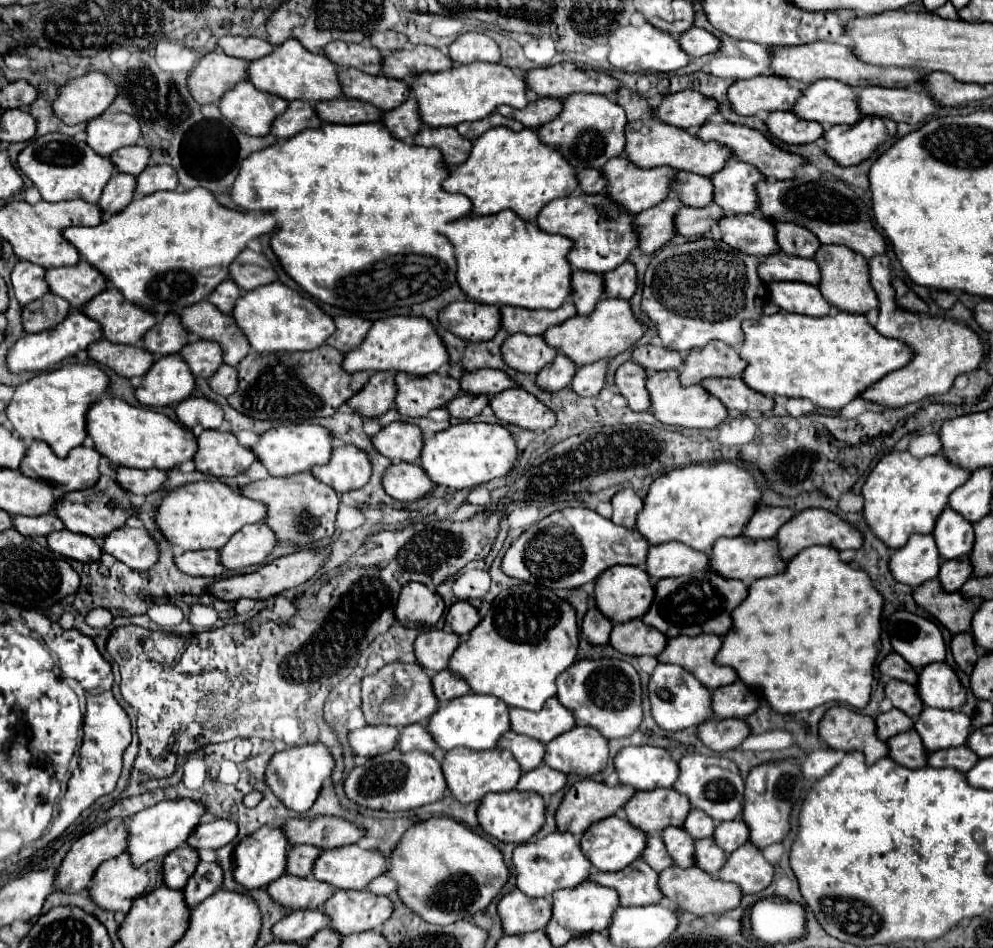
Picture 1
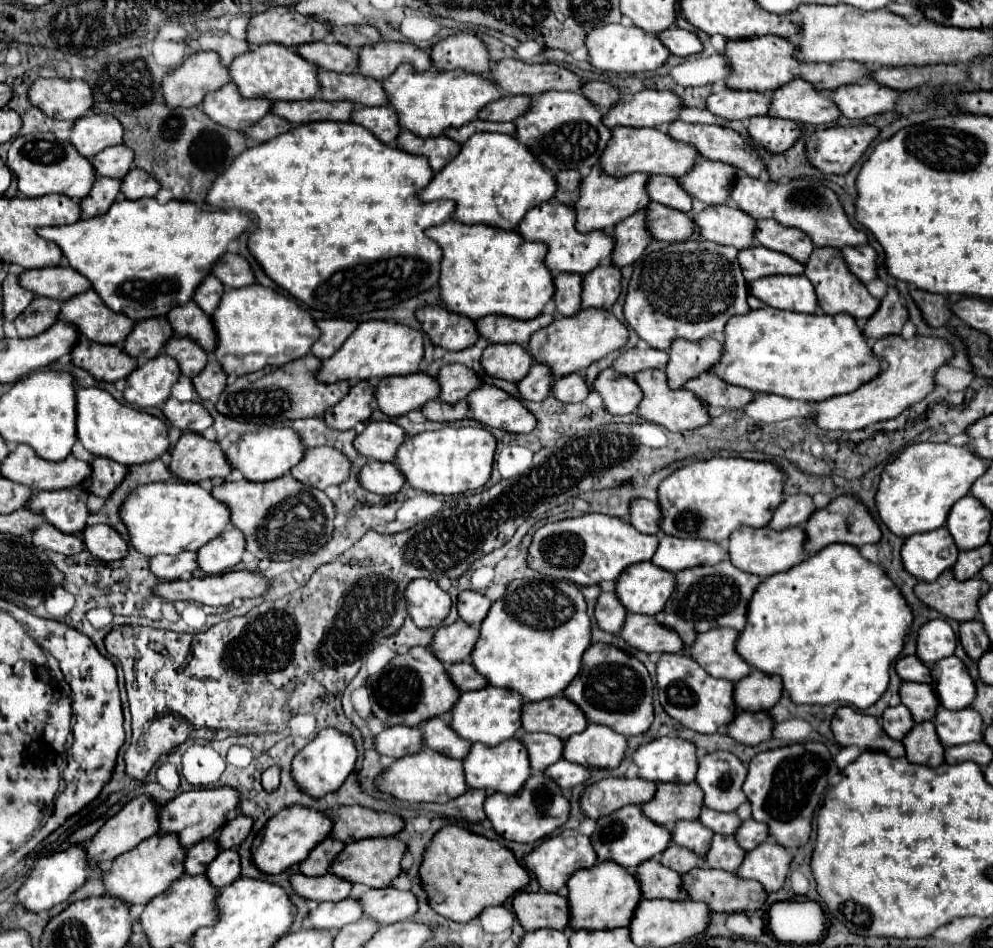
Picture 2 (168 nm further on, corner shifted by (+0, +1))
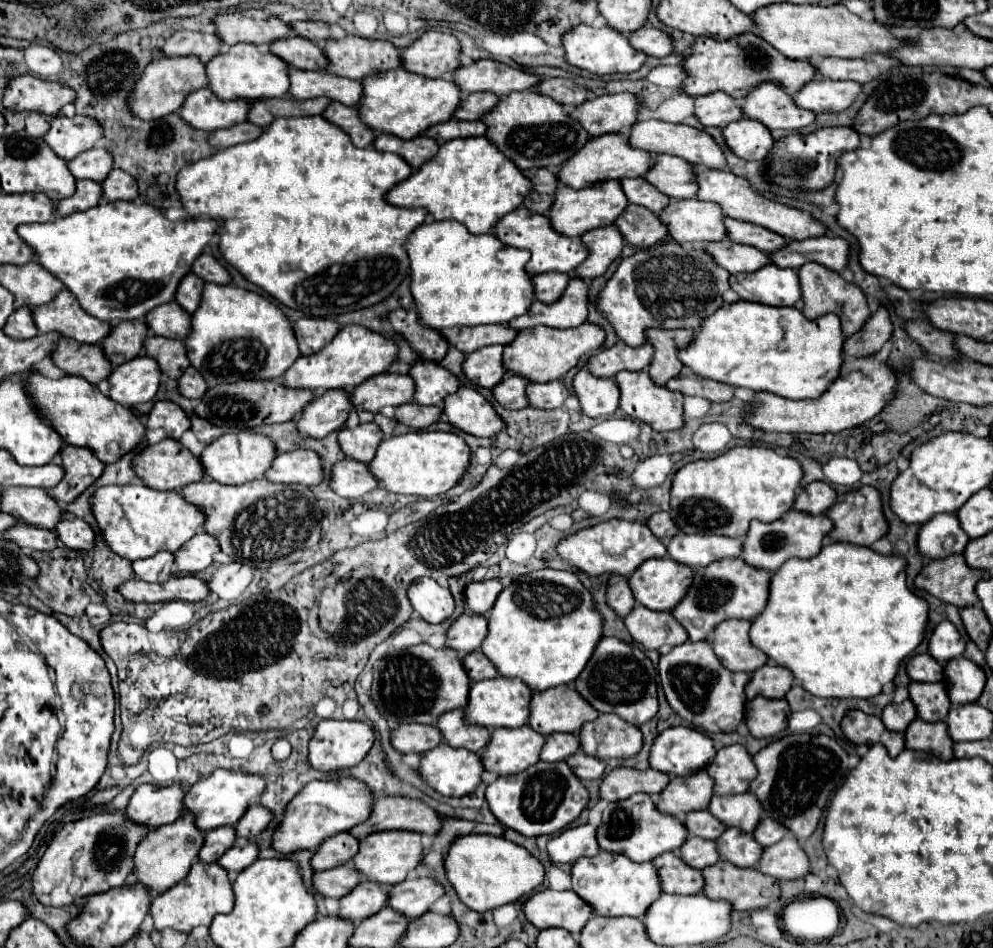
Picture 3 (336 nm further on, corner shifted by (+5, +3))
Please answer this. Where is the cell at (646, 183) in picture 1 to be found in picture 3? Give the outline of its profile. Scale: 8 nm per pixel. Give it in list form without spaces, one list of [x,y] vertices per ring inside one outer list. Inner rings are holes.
[[[604,181],[586,189],[570,189],[570,187],[558,185],[554,203],[548,211],[548,219],[560,235],[582,237],[586,231],[612,225],[626,205],[628,201],[626,201],[626,195],[622,193],[622,187],[618,187],[618,181]]]

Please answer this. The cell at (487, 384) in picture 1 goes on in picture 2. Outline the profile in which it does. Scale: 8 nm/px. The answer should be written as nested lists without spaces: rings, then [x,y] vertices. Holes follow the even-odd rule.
[[[453,363],[453,365],[445,365],[439,371],[439,385],[441,385],[439,399],[445,403],[457,403],[465,399],[467,393],[471,393],[471,389],[483,385],[483,381],[473,369],[461,363]]]

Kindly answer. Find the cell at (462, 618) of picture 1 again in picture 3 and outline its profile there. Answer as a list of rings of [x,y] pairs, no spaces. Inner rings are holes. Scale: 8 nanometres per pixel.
[[[484,579],[480,583],[470,583],[466,587],[466,603],[472,607],[474,613],[488,613],[494,607],[500,591],[504,589],[500,579]]]

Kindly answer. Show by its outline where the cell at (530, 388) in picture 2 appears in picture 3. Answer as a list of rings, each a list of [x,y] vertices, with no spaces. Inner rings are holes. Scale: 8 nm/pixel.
[[[508,375],[492,389],[492,395],[506,409],[524,409],[528,405],[528,399],[524,393],[526,385],[528,381],[524,377]]]

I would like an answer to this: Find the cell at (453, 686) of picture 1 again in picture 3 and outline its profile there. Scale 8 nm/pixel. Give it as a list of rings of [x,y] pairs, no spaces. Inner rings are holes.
[[[472,651],[462,659],[466,673],[470,675],[472,681],[482,681],[482,679],[492,679],[498,675],[498,671],[494,671],[494,665],[490,663],[490,659],[486,659],[486,655],[482,655],[482,651]]]

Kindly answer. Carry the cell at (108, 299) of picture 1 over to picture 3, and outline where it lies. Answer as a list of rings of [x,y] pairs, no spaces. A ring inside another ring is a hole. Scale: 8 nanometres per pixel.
[[[62,289],[50,303],[34,307],[32,317],[40,333],[58,331],[60,335],[76,339],[78,343],[94,345],[110,333],[110,325],[82,311],[74,295],[66,289]]]

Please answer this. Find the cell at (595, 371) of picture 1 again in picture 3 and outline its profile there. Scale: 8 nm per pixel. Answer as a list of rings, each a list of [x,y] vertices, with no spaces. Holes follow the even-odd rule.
[[[556,379],[556,381],[548,381],[548,383],[528,383],[526,395],[528,395],[530,407],[546,411],[546,409],[562,407],[562,403],[568,397],[568,391],[562,385],[562,381]]]

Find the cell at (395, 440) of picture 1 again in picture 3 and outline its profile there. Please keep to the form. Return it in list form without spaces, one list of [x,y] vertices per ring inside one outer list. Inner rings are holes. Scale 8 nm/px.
[[[364,423],[354,429],[340,429],[338,431],[338,445],[342,453],[354,461],[370,463],[374,459],[374,451],[382,441],[382,431],[376,423]]]

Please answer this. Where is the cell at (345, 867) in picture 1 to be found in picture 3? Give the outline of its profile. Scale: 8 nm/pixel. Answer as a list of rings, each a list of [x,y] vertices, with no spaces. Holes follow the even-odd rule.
[[[380,831],[360,841],[360,851],[352,859],[352,863],[370,881],[376,881],[382,885],[396,885],[396,883],[402,883],[406,875],[418,867],[418,863],[422,861],[422,849],[424,847],[420,843],[418,831]]]

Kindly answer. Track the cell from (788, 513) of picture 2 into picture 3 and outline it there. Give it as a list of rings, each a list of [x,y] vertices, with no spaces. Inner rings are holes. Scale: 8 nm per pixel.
[[[814,481],[814,483],[806,485],[802,489],[802,493],[796,497],[794,509],[818,515],[818,513],[826,513],[828,507],[832,507],[836,503],[836,499],[838,499],[838,495],[832,485],[828,485],[826,481]]]

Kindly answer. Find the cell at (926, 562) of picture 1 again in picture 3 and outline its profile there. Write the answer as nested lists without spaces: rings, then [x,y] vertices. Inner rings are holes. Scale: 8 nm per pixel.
[[[956,513],[934,515],[934,519],[930,519],[928,523],[924,523],[922,529],[920,529],[920,533],[918,533],[918,549],[920,549],[920,553],[926,559],[944,559],[944,557],[948,557],[952,553],[962,553],[968,541],[970,541],[970,537],[962,531]]]

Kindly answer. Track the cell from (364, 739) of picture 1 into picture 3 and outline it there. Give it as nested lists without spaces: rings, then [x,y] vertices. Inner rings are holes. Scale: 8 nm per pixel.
[[[400,725],[392,731],[392,745],[402,753],[426,753],[440,743],[442,735],[432,725]]]

